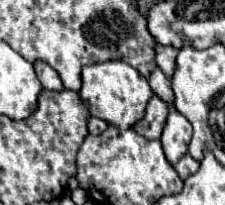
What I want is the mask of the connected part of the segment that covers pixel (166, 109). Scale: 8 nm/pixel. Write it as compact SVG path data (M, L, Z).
M153 95L147 103L147 111L145 111L145 117L133 127L139 135L147 137L147 139L159 139L161 133L163 133L163 127L165 127L165 121L171 113L171 107L169 103L165 103L161 97Z

